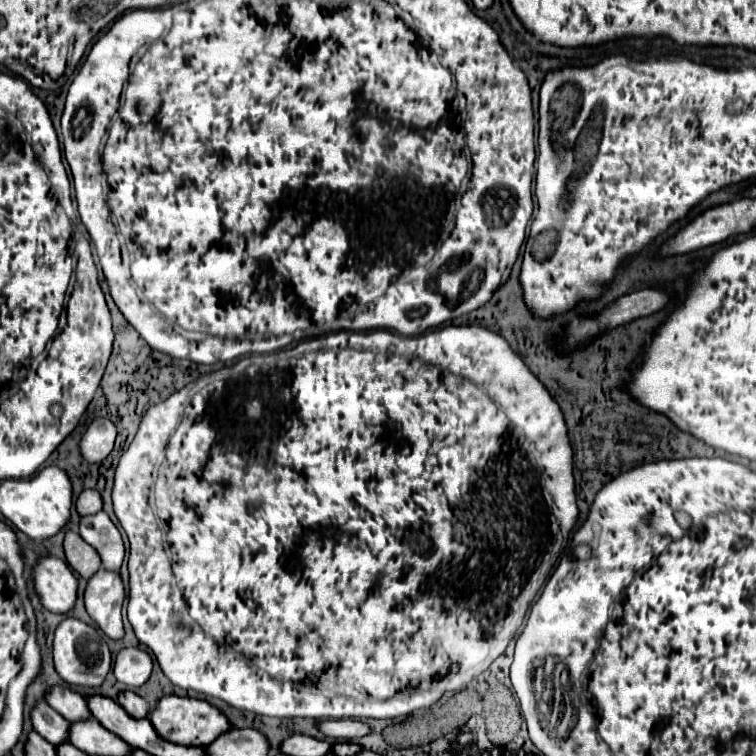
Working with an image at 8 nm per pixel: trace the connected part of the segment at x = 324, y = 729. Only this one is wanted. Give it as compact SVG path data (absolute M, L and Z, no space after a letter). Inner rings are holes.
M321 720L317 722L317 730L329 738L353 740L365 736L369 732L369 726L357 720Z

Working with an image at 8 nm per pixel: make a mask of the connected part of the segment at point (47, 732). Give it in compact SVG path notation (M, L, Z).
M37 700L37 704L31 708L31 724L33 730L39 732L45 740L51 744L61 744L61 740L67 740L69 722L57 714L45 700Z

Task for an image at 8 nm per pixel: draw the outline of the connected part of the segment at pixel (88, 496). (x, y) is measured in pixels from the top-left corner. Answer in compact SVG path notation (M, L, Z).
M83 490L75 502L79 516L89 516L101 510L101 496L97 490Z

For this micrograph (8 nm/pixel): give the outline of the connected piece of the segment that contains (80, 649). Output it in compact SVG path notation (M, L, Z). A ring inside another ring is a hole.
M65 618L55 628L53 658L55 658L55 670L67 684L99 686L105 674L111 670L111 652L107 648L107 642L103 640L103 636L99 636L97 628L83 624L77 618Z

